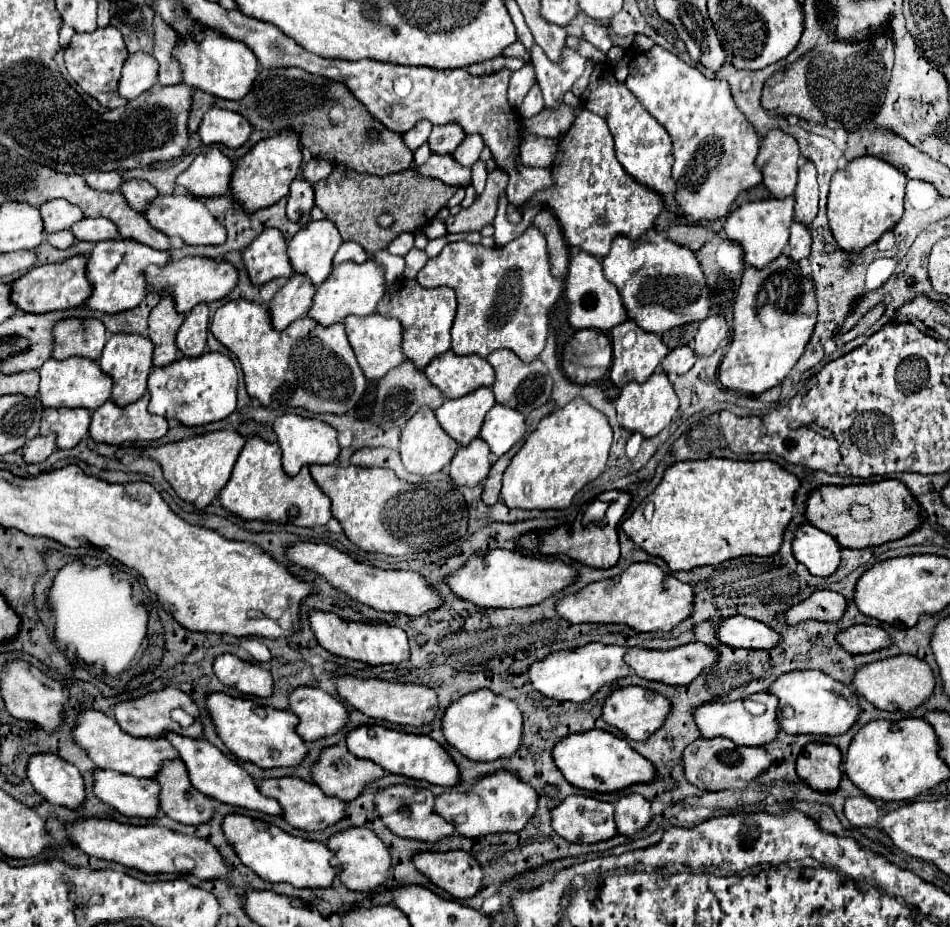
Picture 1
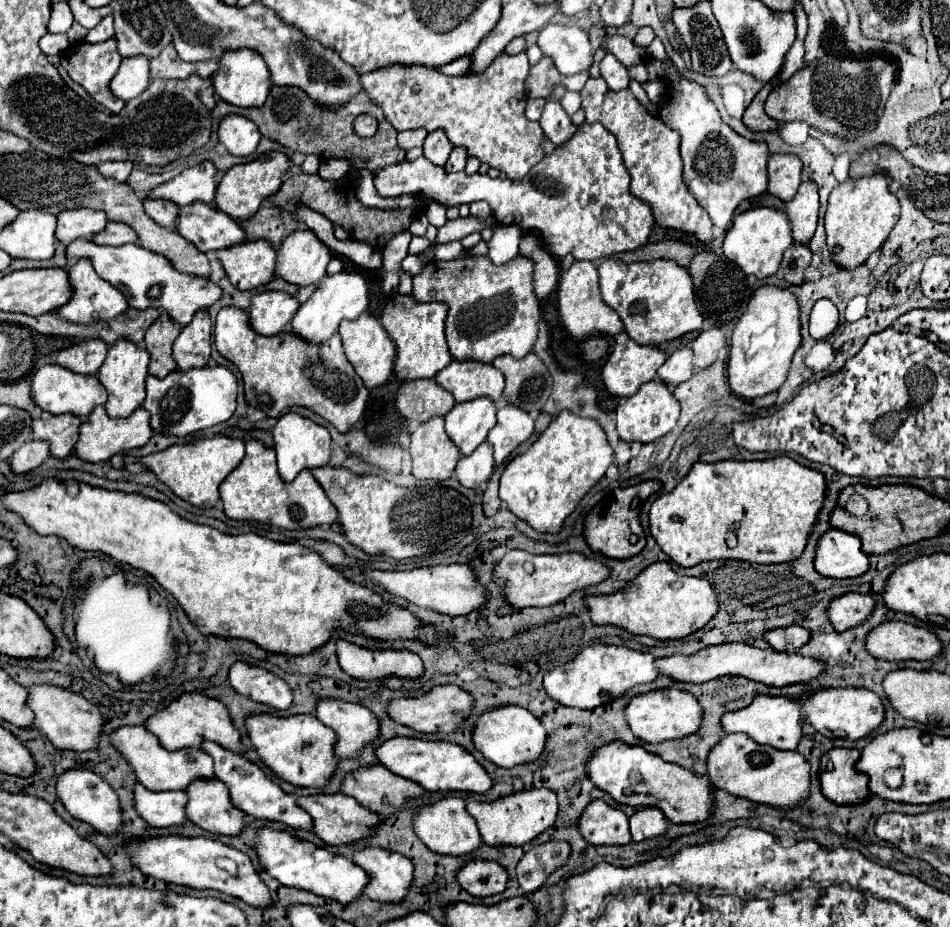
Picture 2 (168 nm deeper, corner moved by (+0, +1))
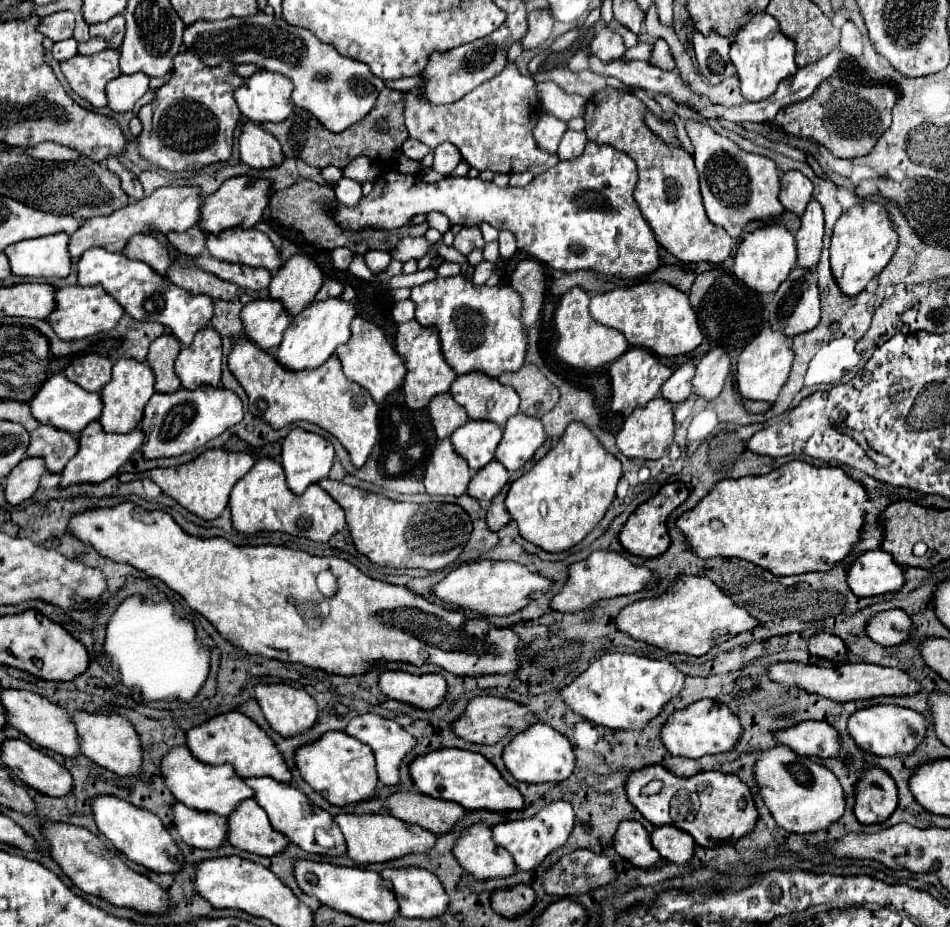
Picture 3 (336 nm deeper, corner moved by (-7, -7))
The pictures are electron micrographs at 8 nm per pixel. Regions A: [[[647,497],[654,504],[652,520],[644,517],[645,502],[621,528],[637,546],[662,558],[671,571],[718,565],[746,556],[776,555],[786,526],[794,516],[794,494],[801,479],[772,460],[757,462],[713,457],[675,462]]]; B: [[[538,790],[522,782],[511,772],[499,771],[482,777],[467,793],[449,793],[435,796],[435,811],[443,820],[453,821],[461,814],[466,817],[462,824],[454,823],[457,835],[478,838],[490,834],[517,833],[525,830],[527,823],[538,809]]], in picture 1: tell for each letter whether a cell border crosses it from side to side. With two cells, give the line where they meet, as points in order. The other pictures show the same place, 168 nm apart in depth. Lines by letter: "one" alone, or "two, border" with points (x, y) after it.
A: one
B: one

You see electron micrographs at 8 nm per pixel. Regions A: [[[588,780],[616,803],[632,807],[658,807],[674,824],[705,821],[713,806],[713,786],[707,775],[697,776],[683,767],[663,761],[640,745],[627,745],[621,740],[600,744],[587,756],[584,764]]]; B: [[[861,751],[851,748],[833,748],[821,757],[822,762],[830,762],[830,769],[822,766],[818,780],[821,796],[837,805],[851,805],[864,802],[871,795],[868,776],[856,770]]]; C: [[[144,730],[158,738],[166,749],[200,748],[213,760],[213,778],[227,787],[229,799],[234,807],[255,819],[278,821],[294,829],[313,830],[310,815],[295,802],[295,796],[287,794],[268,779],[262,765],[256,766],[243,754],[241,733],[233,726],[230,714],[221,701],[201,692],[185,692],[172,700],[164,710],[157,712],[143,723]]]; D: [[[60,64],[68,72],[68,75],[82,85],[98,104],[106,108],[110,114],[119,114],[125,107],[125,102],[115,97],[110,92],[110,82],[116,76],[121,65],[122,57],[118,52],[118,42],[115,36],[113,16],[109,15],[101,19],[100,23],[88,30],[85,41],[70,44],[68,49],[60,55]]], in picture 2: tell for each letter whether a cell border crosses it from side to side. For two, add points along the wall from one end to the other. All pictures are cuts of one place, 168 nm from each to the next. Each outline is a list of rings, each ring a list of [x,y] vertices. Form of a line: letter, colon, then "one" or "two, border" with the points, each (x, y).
A: one
B: one
C: two, border (200, 747), (205, 740), (211, 740), (242, 754)
D: two, border (114, 36), (99, 42), (88, 42), (85, 40)

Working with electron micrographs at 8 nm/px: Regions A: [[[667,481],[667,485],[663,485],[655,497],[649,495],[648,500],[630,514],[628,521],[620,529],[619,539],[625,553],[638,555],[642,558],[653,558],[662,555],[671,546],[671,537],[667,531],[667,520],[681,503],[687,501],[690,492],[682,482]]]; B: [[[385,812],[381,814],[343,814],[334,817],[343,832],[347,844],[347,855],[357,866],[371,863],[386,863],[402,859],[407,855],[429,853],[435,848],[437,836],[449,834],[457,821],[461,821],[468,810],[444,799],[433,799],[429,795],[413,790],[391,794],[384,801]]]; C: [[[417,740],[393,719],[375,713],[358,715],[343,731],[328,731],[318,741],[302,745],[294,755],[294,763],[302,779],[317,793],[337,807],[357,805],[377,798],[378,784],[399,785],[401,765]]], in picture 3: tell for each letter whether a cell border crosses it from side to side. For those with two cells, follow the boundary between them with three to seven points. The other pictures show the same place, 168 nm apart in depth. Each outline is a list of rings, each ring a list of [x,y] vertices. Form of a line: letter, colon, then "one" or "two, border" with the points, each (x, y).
A: one
B: two, border (383, 812), (412, 824), (419, 824), (438, 835)
C: two, border (344, 732), (358, 738), (373, 751), (377, 779), (380, 783)

